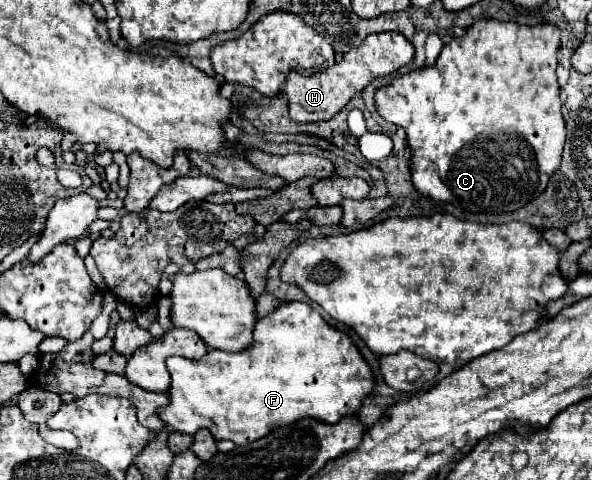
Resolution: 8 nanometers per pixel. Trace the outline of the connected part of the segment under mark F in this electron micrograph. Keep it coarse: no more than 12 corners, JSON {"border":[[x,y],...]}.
{"border":[[308,303],[242,353],[172,355],[160,419],[252,443],[336,423],[372,393],[352,339]]}

